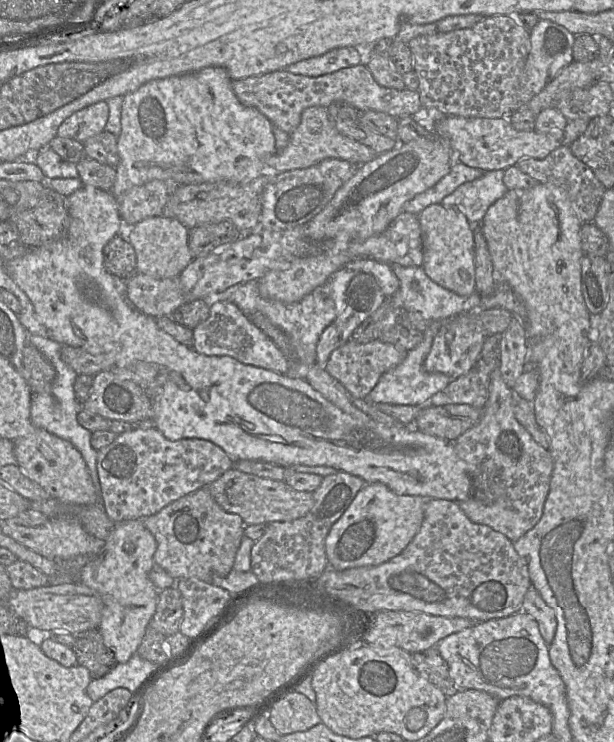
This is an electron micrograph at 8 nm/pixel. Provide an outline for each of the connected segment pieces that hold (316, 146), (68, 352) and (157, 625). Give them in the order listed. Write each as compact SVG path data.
M322 106L306 108L301 114L299 126L289 137L289 143L282 151L265 158L266 170L274 172L274 175L289 170L308 168L329 158L345 160L360 166L377 156L371 148L341 135L330 121L327 108Z
M62 345L61 349L61 360L78 375L94 376L98 372L109 370L114 366L116 358L116 350L93 355L84 349L68 345Z
M177 587L160 591L149 627L165 637L174 635L179 632L183 614L182 597Z

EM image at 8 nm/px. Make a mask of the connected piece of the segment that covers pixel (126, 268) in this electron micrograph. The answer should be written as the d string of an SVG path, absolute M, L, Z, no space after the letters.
M117 235L104 247L104 265L113 275L127 280L137 272L137 259L135 250L130 241Z

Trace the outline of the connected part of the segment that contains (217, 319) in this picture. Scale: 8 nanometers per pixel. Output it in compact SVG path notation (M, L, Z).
M212 302L209 317L193 329L193 339L193 349L204 355L230 356L243 364L280 374L286 374L289 369L287 357L265 333L252 323L249 316L231 302Z

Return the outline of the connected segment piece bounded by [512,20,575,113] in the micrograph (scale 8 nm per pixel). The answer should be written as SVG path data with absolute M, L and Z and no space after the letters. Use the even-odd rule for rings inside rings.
M539 20L530 31L531 48L512 102L512 113L520 110L538 95L573 60L575 35L550 20Z

